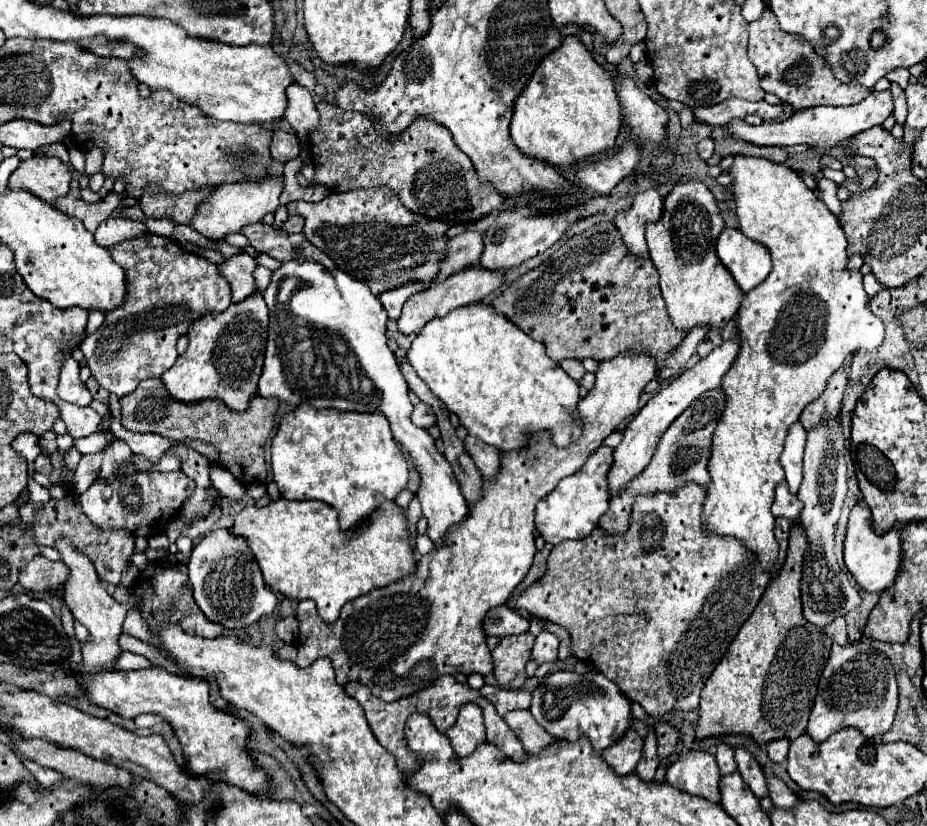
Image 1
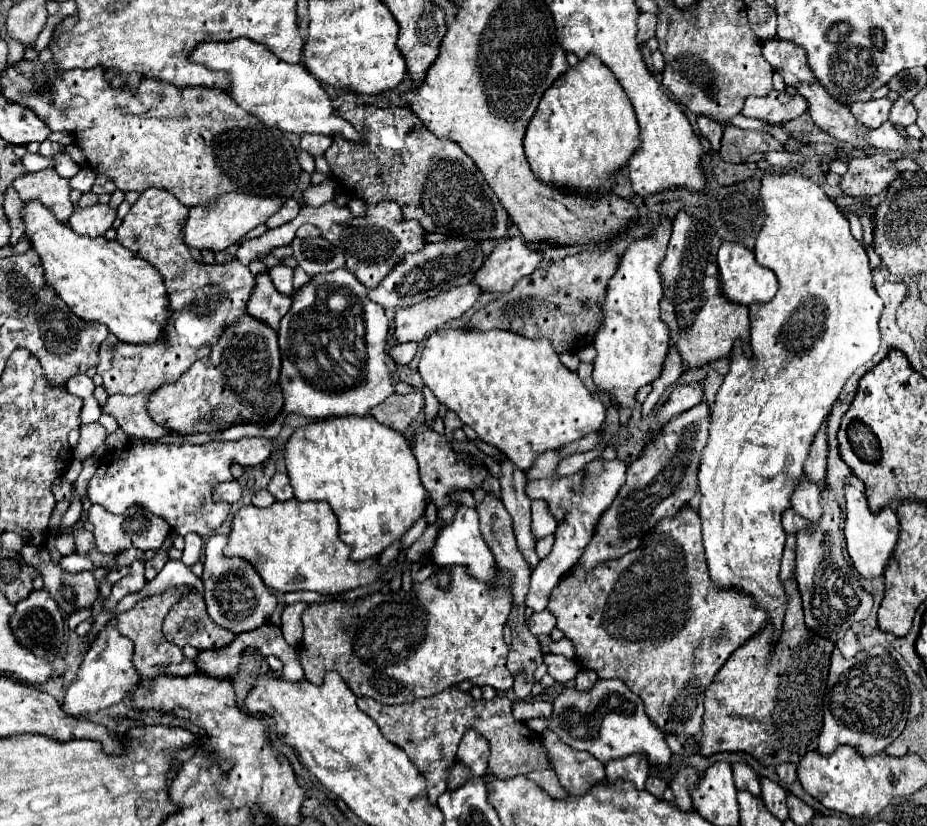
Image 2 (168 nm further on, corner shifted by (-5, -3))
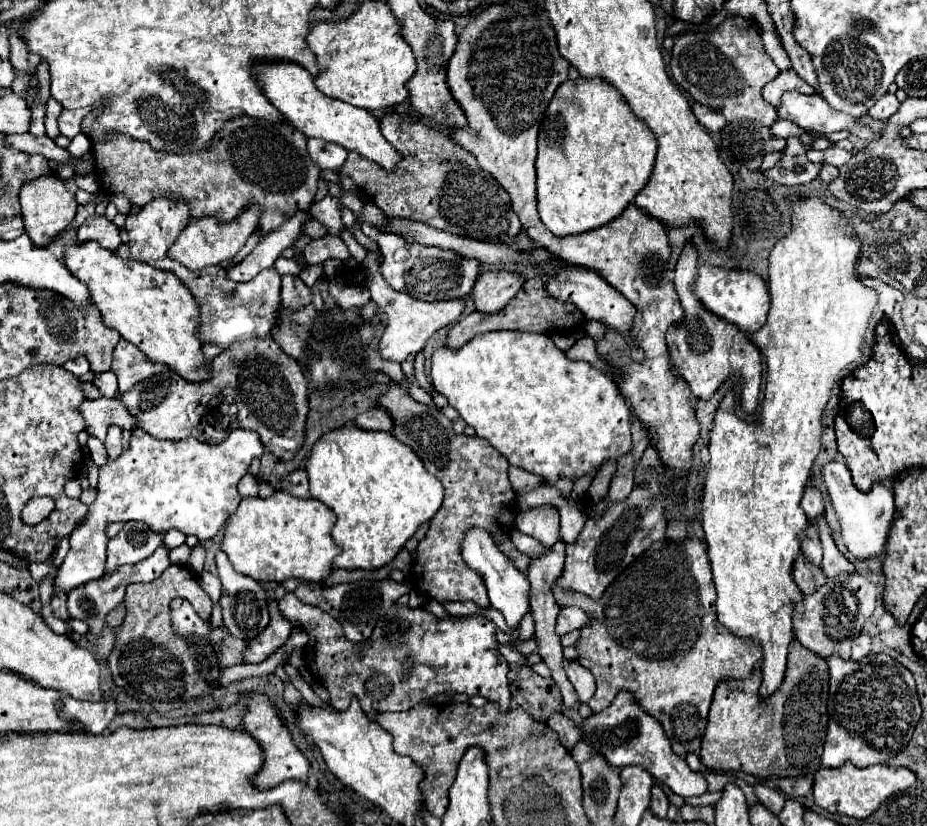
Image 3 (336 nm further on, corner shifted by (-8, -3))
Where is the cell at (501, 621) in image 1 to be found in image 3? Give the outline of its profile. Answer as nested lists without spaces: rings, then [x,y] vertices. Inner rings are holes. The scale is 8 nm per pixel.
[[[568,606],[568,608],[562,608],[562,612],[560,612],[556,632],[562,636],[562,634],[568,634],[572,630],[580,630],[588,624],[590,624],[590,616],[584,610],[580,610],[576,606]]]

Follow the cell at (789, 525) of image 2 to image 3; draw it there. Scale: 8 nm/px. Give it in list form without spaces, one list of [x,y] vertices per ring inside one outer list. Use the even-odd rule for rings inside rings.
[[[812,524],[806,528],[806,534],[802,536],[802,552],[808,558],[808,562],[812,562],[816,566],[822,564],[822,546],[820,546],[818,530]]]

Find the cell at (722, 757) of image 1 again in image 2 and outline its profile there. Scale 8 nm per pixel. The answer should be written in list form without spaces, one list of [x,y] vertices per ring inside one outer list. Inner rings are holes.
[[[745,762],[733,764],[733,778],[735,778],[735,786],[739,790],[747,790],[747,792],[759,796],[759,780],[751,766],[747,766]]]

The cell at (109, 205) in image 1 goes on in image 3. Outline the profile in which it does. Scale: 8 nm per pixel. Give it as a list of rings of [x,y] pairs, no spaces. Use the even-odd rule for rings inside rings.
[[[90,216],[84,220],[84,224],[78,228],[78,240],[80,242],[88,242],[88,240],[96,240],[98,244],[102,244],[106,250],[116,252],[118,246],[122,244],[120,240],[120,232],[114,226],[114,222],[106,220],[104,216]]]

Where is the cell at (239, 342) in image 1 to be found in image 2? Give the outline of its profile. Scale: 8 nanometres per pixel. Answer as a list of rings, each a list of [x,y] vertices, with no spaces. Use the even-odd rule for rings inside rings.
[[[245,314],[237,322],[225,328],[219,340],[211,346],[207,358],[195,360],[193,366],[181,374],[177,382],[167,382],[155,390],[147,400],[147,410],[155,422],[167,426],[173,434],[195,434],[195,432],[217,432],[225,430],[237,422],[267,424],[281,410],[281,388],[277,386],[281,352],[277,346],[277,334],[271,326],[259,322],[257,318]]]

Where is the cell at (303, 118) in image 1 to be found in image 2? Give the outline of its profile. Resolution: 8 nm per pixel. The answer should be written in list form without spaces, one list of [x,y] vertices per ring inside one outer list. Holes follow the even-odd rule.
[[[301,134],[301,150],[309,152],[311,156],[319,156],[323,154],[329,146],[331,146],[331,138],[329,136],[321,136],[321,134]]]

